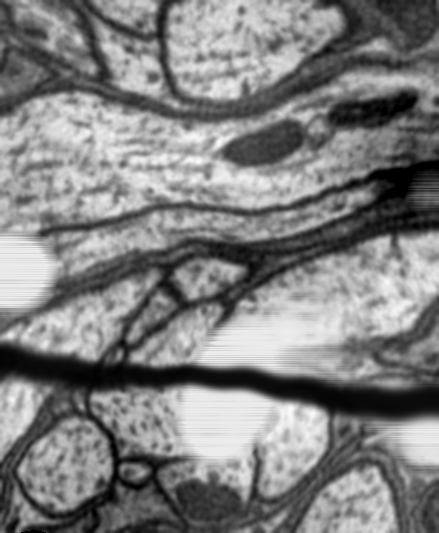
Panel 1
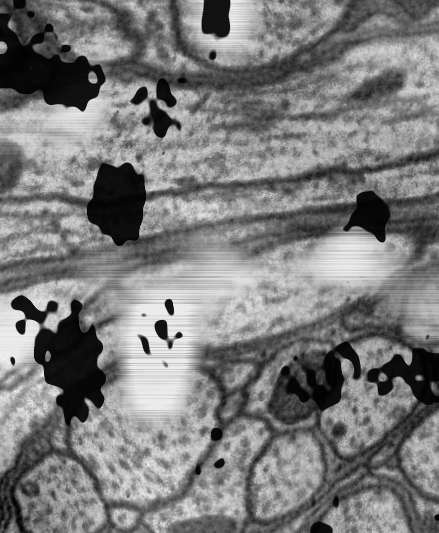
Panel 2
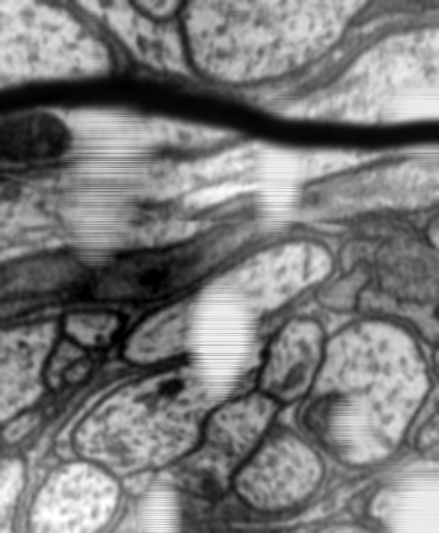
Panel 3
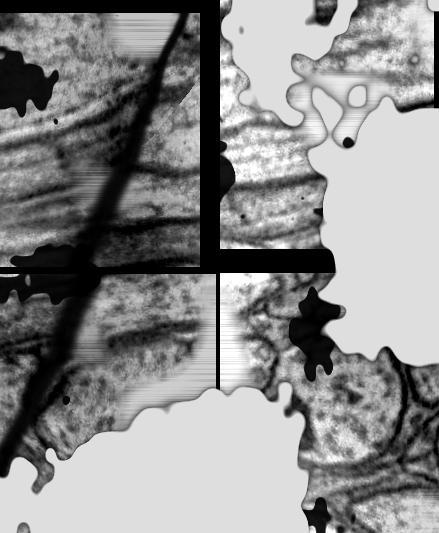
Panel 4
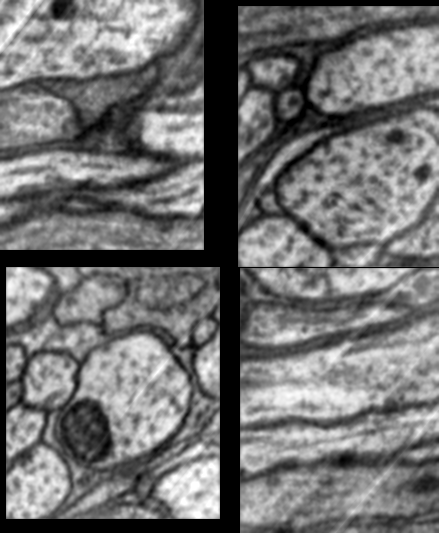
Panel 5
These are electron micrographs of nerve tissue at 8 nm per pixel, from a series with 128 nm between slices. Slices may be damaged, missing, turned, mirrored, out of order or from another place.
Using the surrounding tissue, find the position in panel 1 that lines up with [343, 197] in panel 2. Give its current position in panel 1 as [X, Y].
[337, 218]

